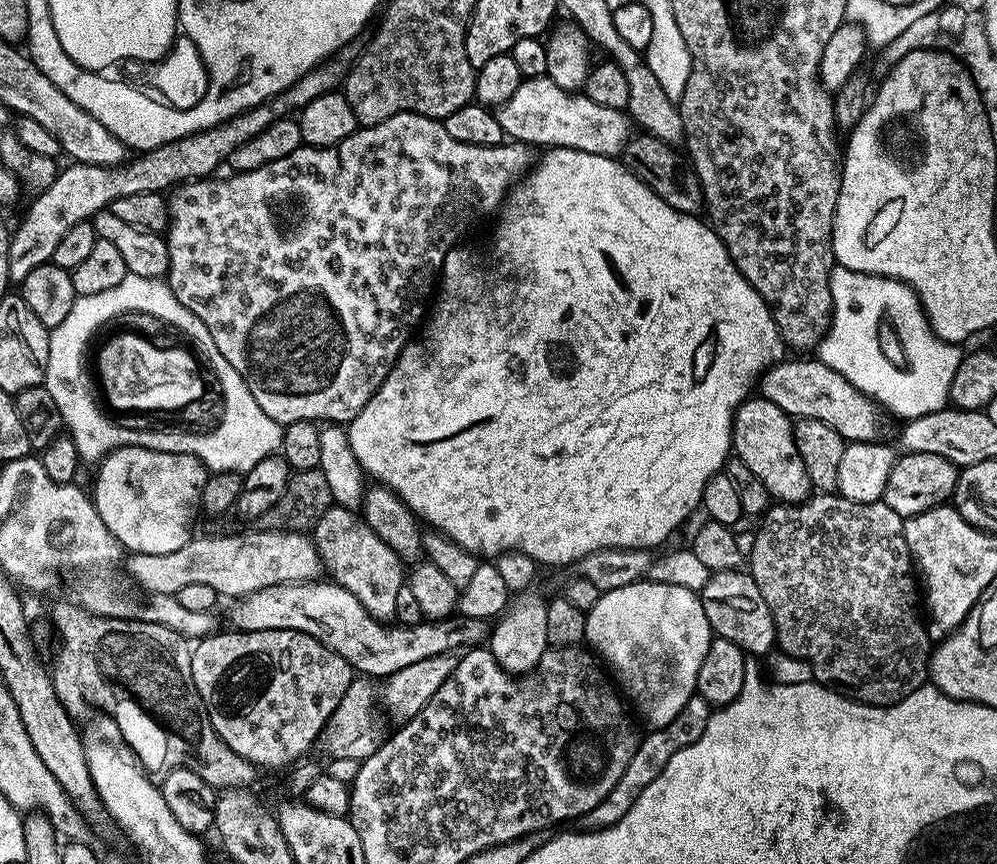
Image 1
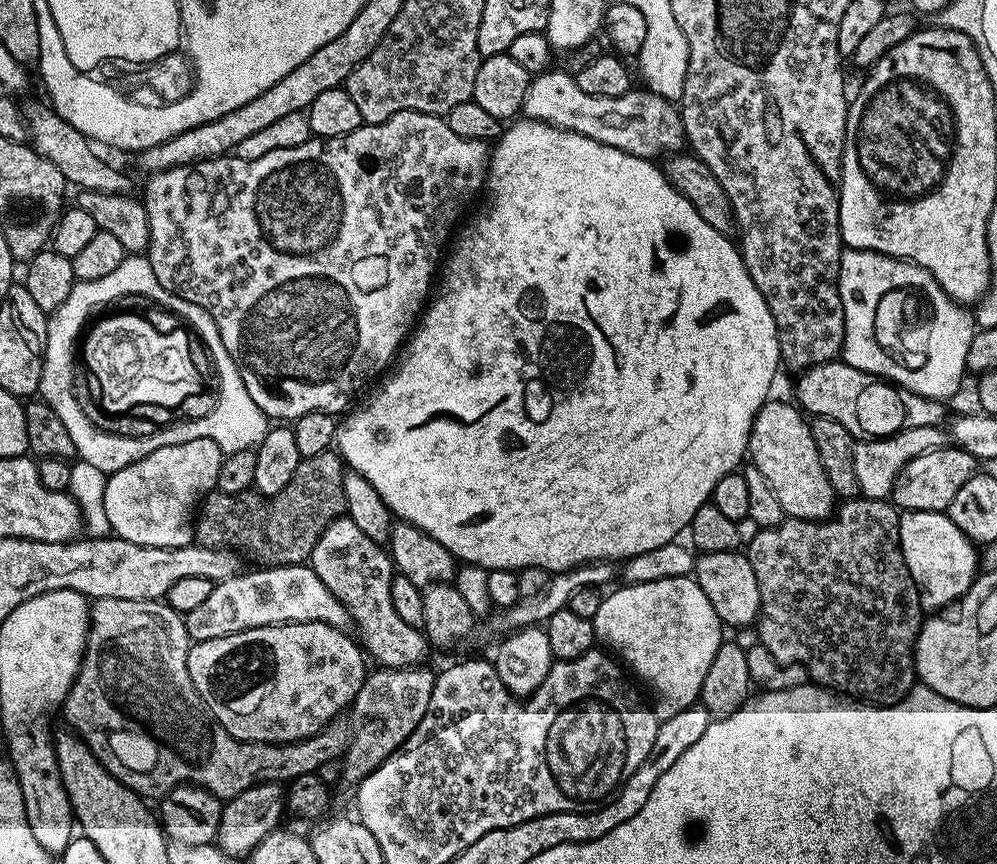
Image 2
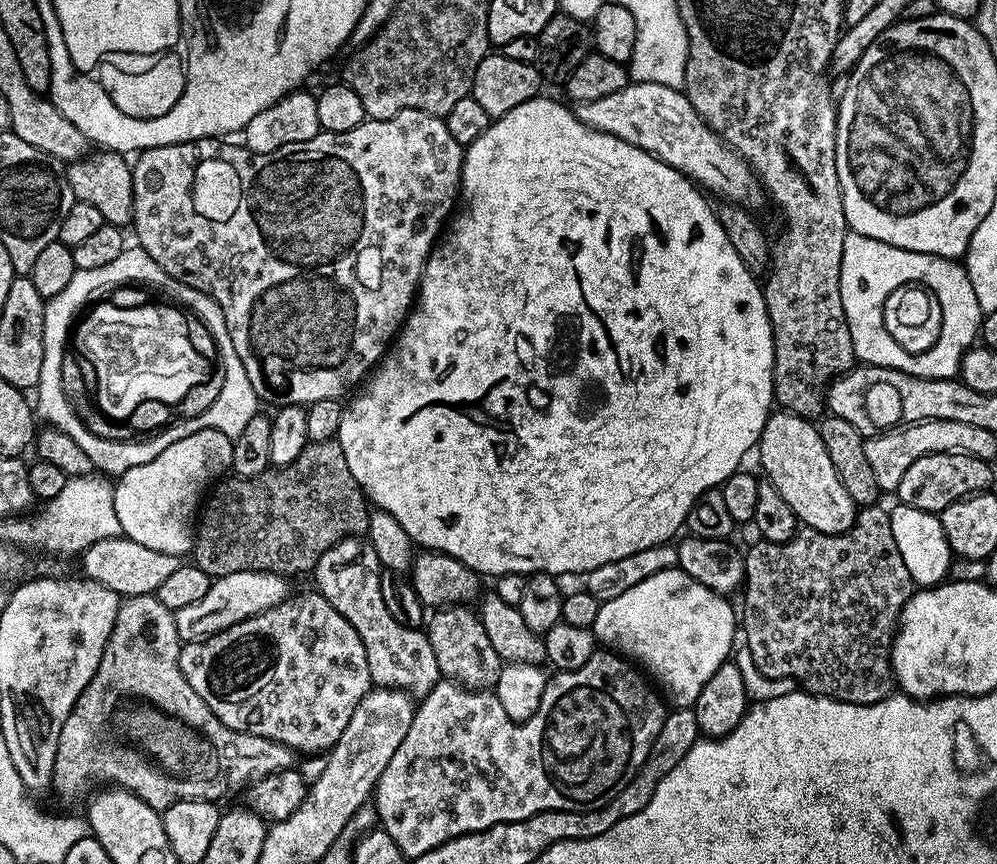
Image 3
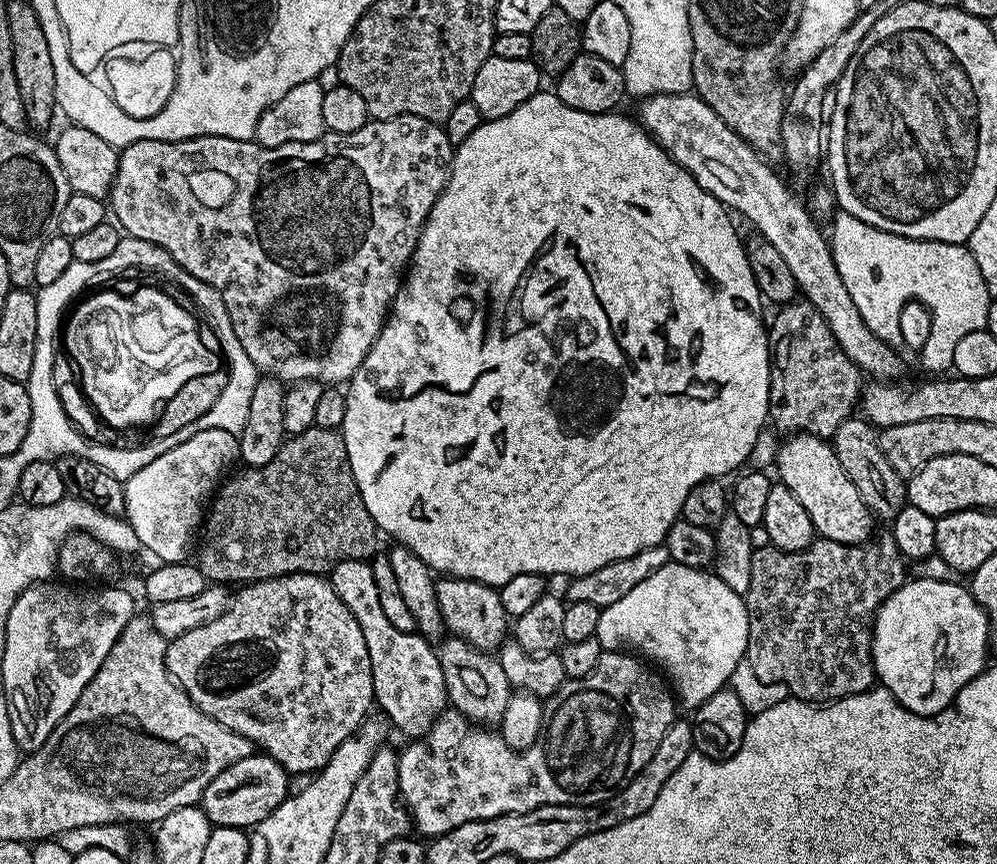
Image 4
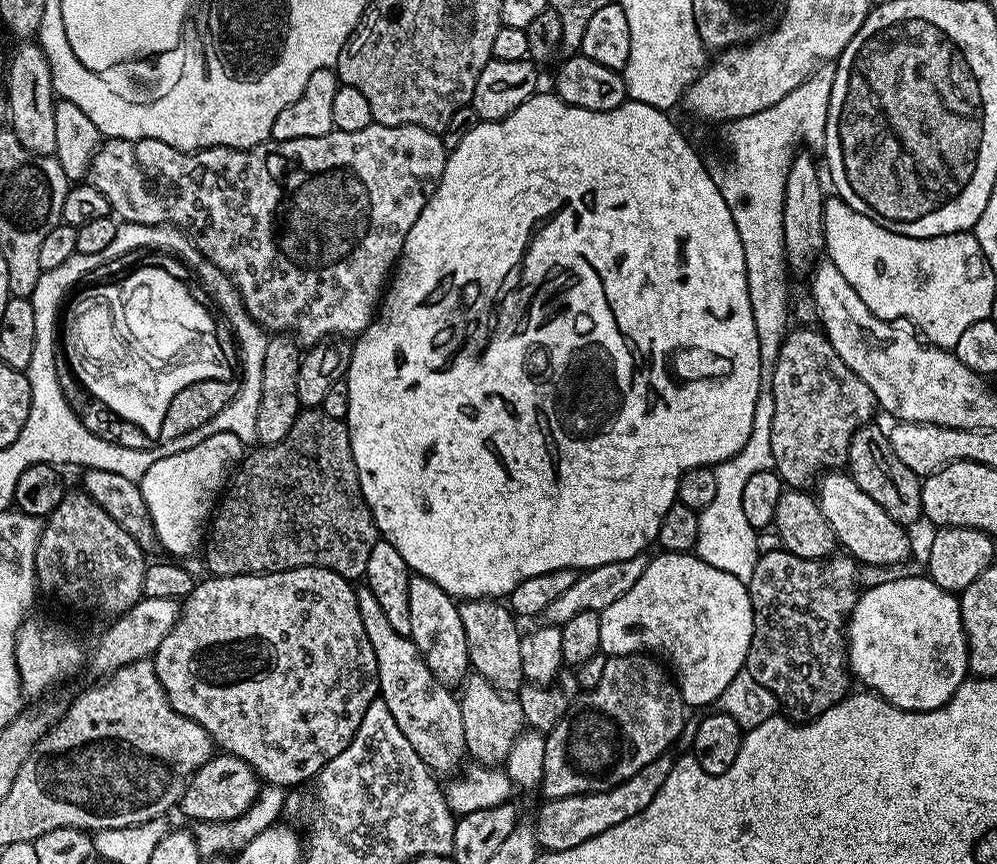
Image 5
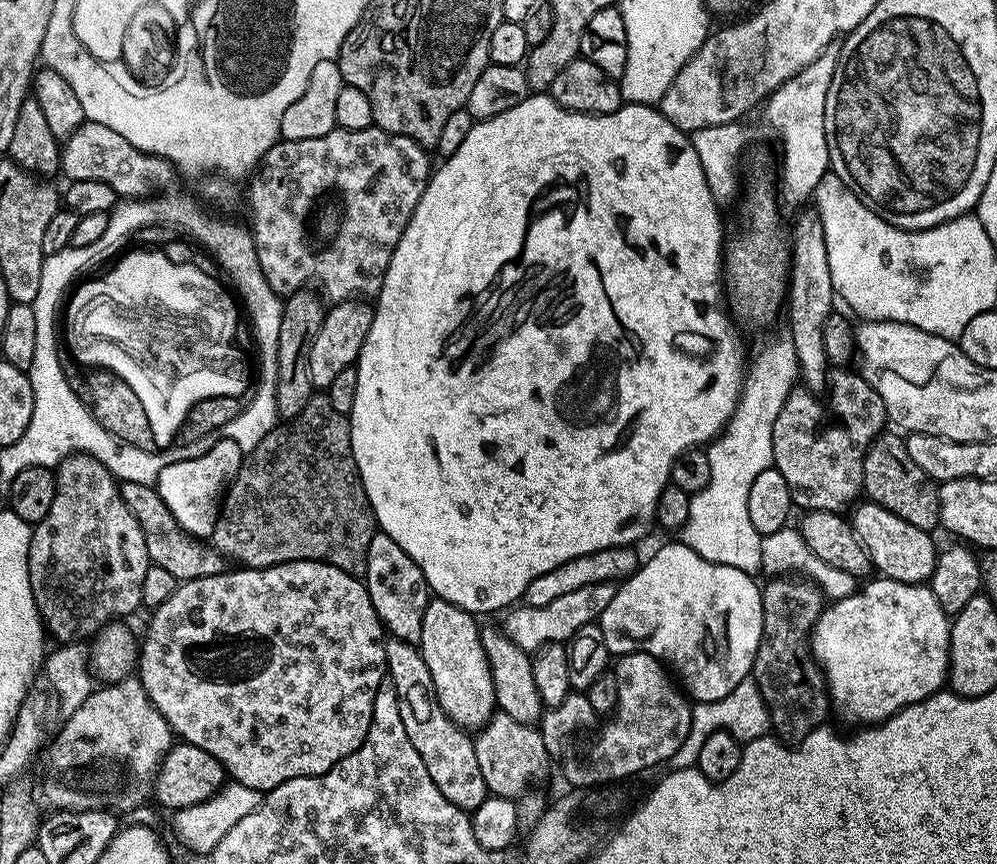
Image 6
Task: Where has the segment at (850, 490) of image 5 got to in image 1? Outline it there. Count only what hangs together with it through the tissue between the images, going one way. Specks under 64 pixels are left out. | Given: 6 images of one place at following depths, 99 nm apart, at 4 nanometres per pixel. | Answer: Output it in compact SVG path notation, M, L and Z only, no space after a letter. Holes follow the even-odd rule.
M755 398L737 403L736 411L730 420L730 444L735 459L750 466L754 478L766 486L769 497L781 504L801 504L813 491L806 466L796 449L796 440L792 436L793 417L788 416L774 402Z

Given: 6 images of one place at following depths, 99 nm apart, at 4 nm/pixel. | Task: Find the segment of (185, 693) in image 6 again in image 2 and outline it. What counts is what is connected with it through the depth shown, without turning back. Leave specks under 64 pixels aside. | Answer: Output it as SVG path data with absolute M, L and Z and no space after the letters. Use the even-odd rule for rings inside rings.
M317 620L310 622L298 622L297 624L267 624L257 628L247 628L241 632L235 632L222 638L210 638L209 640L197 640L188 650L188 669L190 678L202 698L202 702L212 712L212 716L221 724L225 732L231 734L234 740L247 740L250 744L294 744L298 740L304 740L313 736L315 732L321 732L332 720L341 715L340 711L347 709L355 700L358 690L362 686L366 675L364 668L365 653L361 645L348 637L347 631L335 628L329 624L323 624Z

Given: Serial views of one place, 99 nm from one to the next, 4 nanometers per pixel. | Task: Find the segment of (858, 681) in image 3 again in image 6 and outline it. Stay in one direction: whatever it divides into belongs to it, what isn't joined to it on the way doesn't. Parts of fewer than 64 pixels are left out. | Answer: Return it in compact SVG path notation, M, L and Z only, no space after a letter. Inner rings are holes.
M772 578L763 585L762 638L750 676L768 707L771 731L781 741L799 742L830 716L830 697L821 665L812 654L810 633L826 607L826 597L807 578Z

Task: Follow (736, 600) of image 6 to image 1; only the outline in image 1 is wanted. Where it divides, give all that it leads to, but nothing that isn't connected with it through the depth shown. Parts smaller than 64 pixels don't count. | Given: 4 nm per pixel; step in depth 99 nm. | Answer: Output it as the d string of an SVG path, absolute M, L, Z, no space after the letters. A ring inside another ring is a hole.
M647 578L618 590L602 592L598 602L594 602L594 606L586 613L584 640L587 647L609 669L612 667L616 671L615 679L618 684L620 679L621 684L619 687L626 696L628 691L627 699L630 704L632 699L633 704L631 707L640 711L649 729L661 728L666 726L666 722L674 722L674 718L678 718L678 710L686 706L691 696L697 695L698 670L702 670L702 658L706 658L706 650L710 650L713 639L712 627L710 622L706 622L706 610L702 610L702 602L697 593L686 590L686 586L659 584Z

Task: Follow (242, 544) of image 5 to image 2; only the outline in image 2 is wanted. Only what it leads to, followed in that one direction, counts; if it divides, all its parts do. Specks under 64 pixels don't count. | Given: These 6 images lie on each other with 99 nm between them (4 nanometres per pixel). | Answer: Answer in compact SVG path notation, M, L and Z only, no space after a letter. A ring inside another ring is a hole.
M329 450L317 456L306 456L301 459L298 470L286 482L282 490L273 496L262 496L255 490L226 494L213 490L204 497L198 515L194 521L194 540L203 548L227 548L241 557L249 556L260 566L277 568L287 564L302 564L312 559L312 551L322 538L326 526L330 522L341 519L345 515L346 494L344 493L344 474L346 465L335 451Z

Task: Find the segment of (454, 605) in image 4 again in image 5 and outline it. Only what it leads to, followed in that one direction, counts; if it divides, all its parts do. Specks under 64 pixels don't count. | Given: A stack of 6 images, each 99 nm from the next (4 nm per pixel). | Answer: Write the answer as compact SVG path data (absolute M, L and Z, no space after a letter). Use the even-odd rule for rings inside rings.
M496 598L466 600L459 605L462 626L466 630L468 663L475 675L486 678L498 690L509 694L519 693L526 681L522 674L522 628L512 615L507 603Z

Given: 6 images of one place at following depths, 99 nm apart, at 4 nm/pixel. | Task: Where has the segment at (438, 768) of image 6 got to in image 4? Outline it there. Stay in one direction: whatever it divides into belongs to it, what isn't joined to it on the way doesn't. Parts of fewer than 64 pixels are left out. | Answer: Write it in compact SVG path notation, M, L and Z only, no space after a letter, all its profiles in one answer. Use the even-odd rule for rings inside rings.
M369 561L338 562L330 569L330 579L338 598L346 602L346 610L350 610L350 614L354 614L354 619L358 621L358 626L362 626L362 638L366 638L366 650L370 654L372 694L378 708L385 712L383 715L390 721L391 727L401 728L408 738L426 736L448 704L448 691L444 689L444 671L437 649L425 637L416 632L398 630L398 626L386 619L386 614L382 611L382 602L378 598L378 582L374 582L374 570Z

